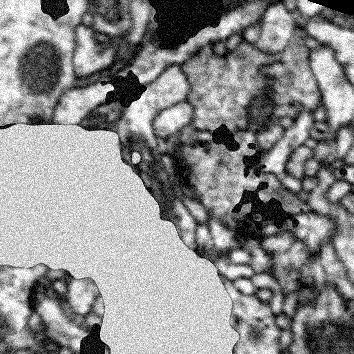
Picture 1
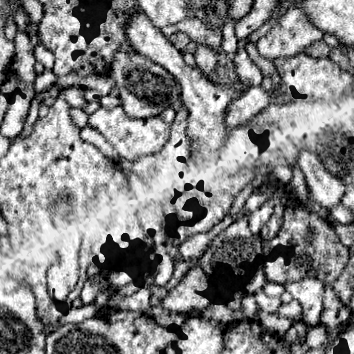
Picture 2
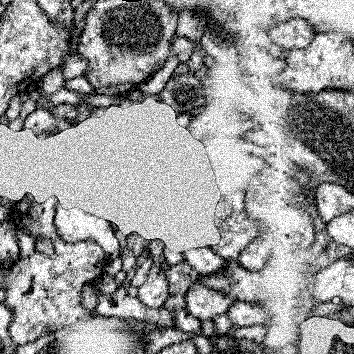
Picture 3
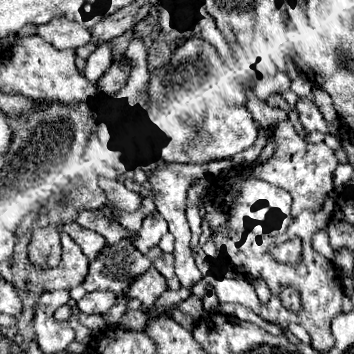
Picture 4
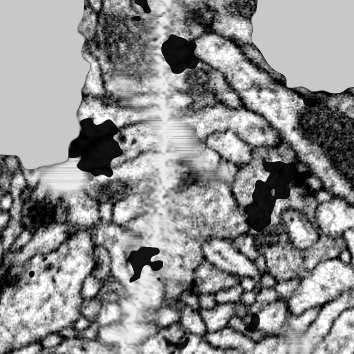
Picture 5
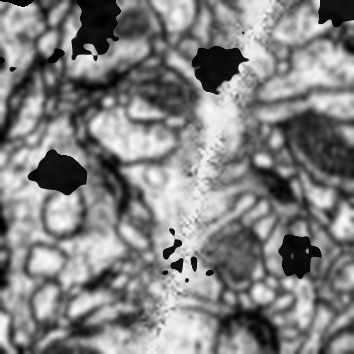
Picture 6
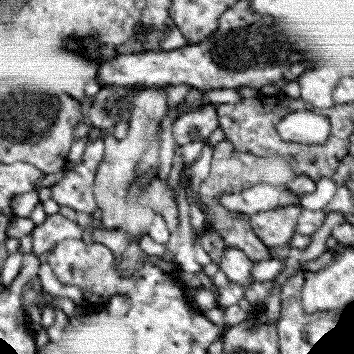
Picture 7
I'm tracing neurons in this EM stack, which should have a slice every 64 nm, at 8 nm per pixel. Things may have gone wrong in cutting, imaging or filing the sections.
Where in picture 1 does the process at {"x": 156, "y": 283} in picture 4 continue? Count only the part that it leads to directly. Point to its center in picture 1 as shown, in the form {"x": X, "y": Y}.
{"x": 295, "y": 166}

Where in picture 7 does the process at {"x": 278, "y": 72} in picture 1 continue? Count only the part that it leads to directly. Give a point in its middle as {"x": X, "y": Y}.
{"x": 311, "y": 128}

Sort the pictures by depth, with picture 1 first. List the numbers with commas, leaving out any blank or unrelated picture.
1, 5, 7, 3, 4, 6, 2

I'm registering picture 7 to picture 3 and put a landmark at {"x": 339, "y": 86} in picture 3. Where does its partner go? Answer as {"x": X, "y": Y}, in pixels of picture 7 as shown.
{"x": 227, "y": 9}

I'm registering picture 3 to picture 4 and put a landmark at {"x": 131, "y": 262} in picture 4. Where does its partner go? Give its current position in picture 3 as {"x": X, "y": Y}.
{"x": 216, "y": 277}

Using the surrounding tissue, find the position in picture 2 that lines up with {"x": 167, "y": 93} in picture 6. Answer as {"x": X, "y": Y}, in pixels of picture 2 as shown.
{"x": 160, "y": 86}

